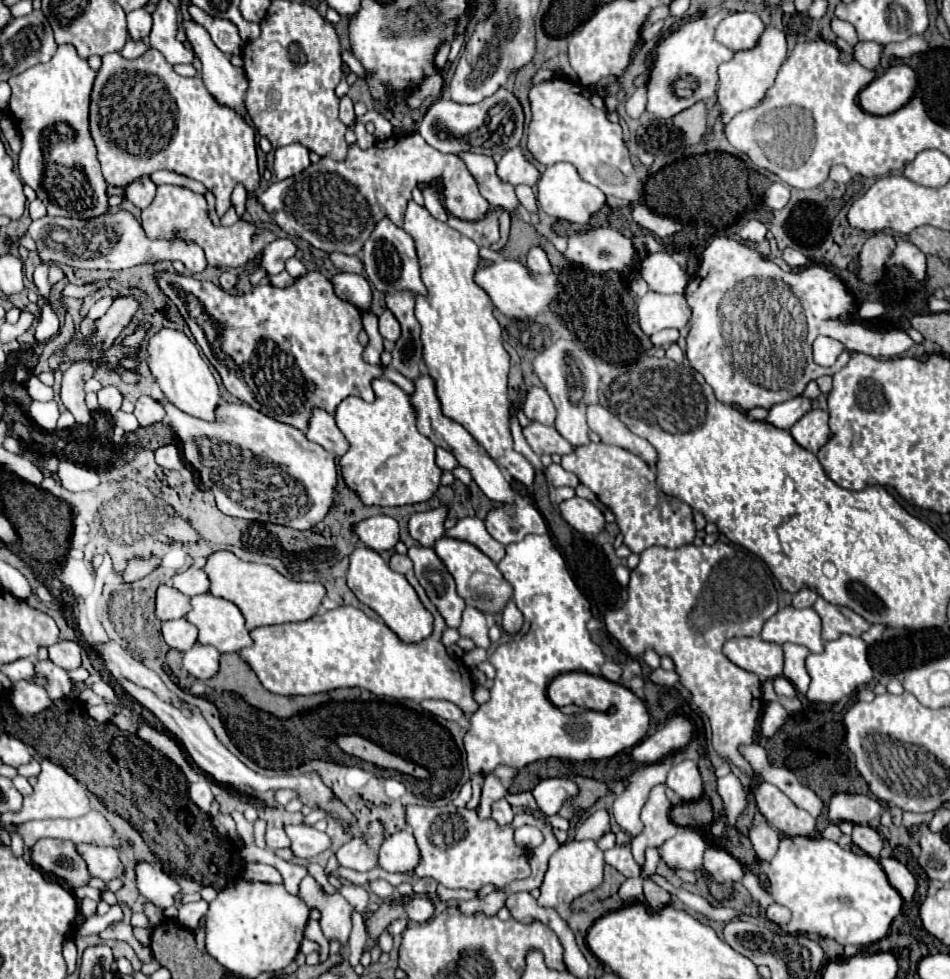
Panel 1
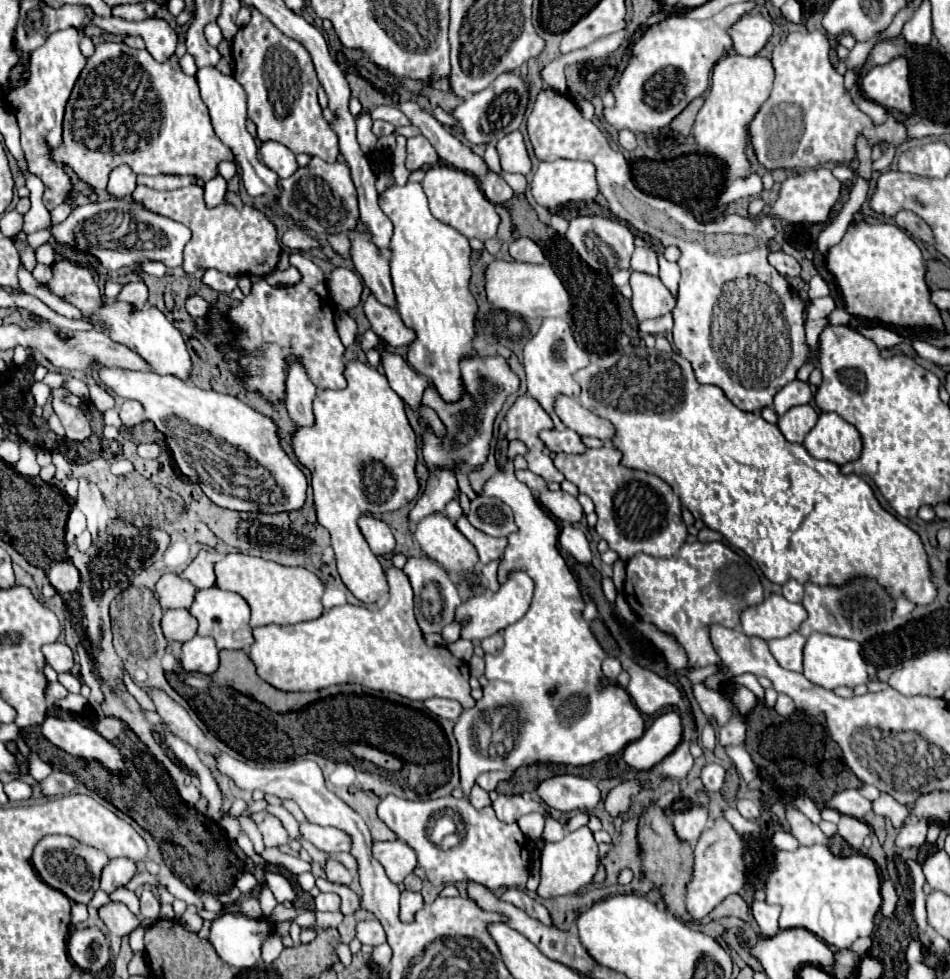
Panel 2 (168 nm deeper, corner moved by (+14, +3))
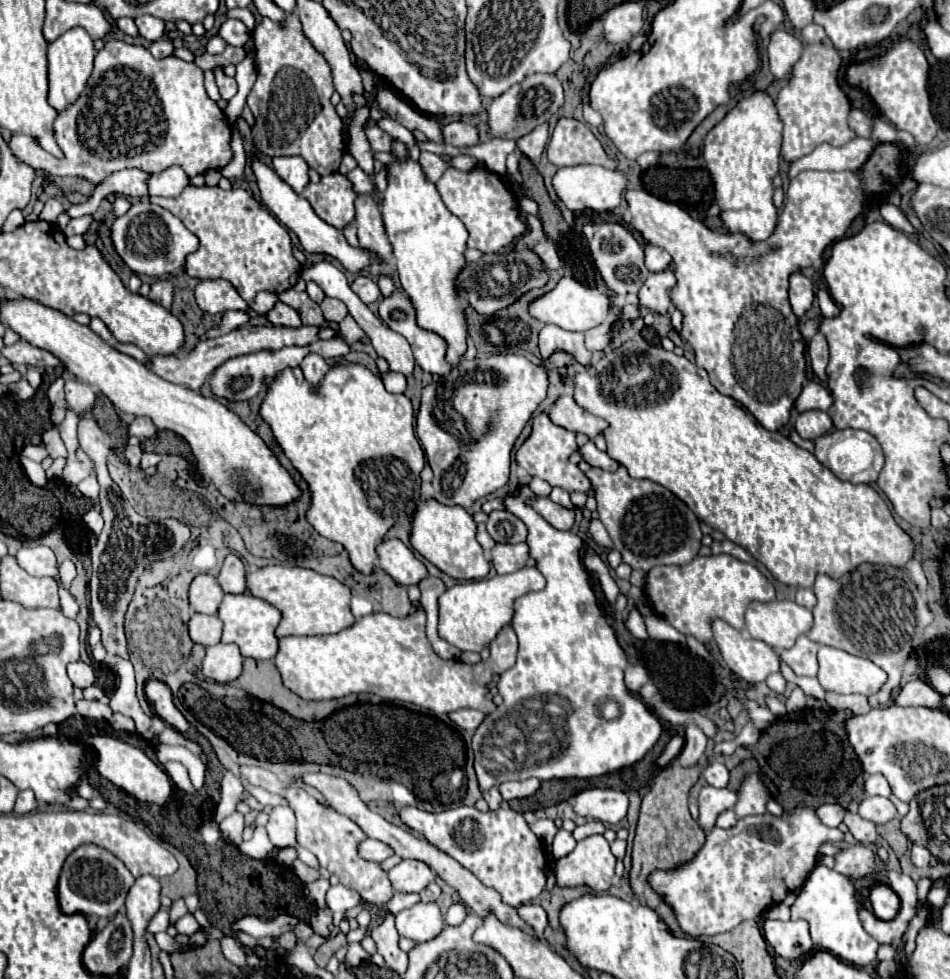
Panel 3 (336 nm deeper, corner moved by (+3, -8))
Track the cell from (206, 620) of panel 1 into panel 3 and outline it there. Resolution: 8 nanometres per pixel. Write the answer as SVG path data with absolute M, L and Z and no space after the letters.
M251 592L245 594L227 594L219 608L219 618L223 622L223 638L221 642L233 642L241 648L243 656L255 658L255 660L273 660L279 652L279 640L275 636L275 628L279 626L281 612L265 602L263 598L251 596Z

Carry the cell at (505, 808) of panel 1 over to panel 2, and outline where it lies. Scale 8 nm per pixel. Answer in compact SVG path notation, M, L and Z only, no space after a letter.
M474 785L474 787L472 787L472 793L470 793L470 803L472 803L476 809L484 809L484 807L492 805L492 801L490 801L488 793L486 793L484 789L480 789L478 785Z

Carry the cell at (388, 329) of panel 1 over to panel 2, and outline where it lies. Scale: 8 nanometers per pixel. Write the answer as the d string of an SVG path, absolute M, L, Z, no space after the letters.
M370 295L364 303L364 313L370 321L370 327L372 331L382 339L386 341L388 345L392 347L402 347L402 345L408 345L414 341L414 333L412 329L404 327L400 315L396 309L392 307L386 307L382 303L376 301L374 295Z

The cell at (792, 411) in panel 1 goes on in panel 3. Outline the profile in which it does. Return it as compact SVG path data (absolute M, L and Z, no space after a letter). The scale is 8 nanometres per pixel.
M809 382L799 394L795 406L799 412L805 412L805 410L827 410L831 404L833 404L831 392L823 384Z

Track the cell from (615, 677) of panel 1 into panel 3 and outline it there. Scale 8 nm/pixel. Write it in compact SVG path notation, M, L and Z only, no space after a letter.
M633 664L633 666L629 666L629 668L625 670L625 686L627 686L633 694L637 694L639 688L641 688L643 684L647 684L647 682L649 682L649 674L647 674L645 666Z

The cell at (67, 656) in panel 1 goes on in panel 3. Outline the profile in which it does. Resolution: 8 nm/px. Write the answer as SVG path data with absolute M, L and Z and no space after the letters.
M75 662L75 664L69 664L67 666L67 674L69 678L73 680L73 684L77 688L89 688L93 682L95 682L95 672L89 664L85 662Z

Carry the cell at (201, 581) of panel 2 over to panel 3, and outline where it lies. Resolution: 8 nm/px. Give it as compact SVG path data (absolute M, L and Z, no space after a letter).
M229 554L225 558L225 564L223 564L221 572L217 574L217 580L219 580L219 584L223 586L225 592L243 594L243 592L247 592L245 576L247 576L245 562L237 554Z

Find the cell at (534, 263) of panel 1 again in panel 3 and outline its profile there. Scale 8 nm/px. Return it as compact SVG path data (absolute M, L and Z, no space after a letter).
M543 240L543 242L539 242L533 250L539 254L539 258L543 260L543 264L547 266L547 270L557 270L557 268L561 266L561 260L559 260L557 250L555 250L555 246L553 246L551 240Z

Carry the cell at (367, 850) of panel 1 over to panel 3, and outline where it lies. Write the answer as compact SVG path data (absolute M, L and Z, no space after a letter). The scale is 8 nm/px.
M343 884L331 886L331 888L327 890L327 906L329 906L331 912L333 912L333 922L335 922L335 926L339 926L343 914L345 914L349 908L357 906L359 900L361 900L361 896L359 896L355 890L345 888Z

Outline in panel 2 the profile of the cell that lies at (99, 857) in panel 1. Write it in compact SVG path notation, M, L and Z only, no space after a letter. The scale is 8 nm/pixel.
M126 857L110 859L110 863L104 867L104 873L100 873L100 889L106 893L112 893L116 887L128 883L134 871L136 867L130 859Z

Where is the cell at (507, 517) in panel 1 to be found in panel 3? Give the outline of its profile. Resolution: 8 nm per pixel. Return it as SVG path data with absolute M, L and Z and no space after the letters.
M499 510L489 514L487 532L495 542L507 542L507 544L525 542L527 538L527 526L511 512L499 512Z

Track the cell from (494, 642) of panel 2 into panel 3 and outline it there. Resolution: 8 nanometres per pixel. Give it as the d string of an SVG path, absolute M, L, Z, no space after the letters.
M419 610L417 614L409 614L405 618L375 612L359 618L351 628L345 628L331 636L285 636L279 640L279 654L275 656L275 664L283 676L283 684L305 700L331 700L355 692L371 692L377 694L383 702L419 704L435 714L449 714L461 708L475 708L491 714L495 708L487 698L487 684L491 682L493 674L509 670L515 664L515 658L517 634L511 626L507 626L493 640L493 664L489 660L481 660L479 664L463 664L461 670L459 660L443 660L435 654L425 636L425 612Z

